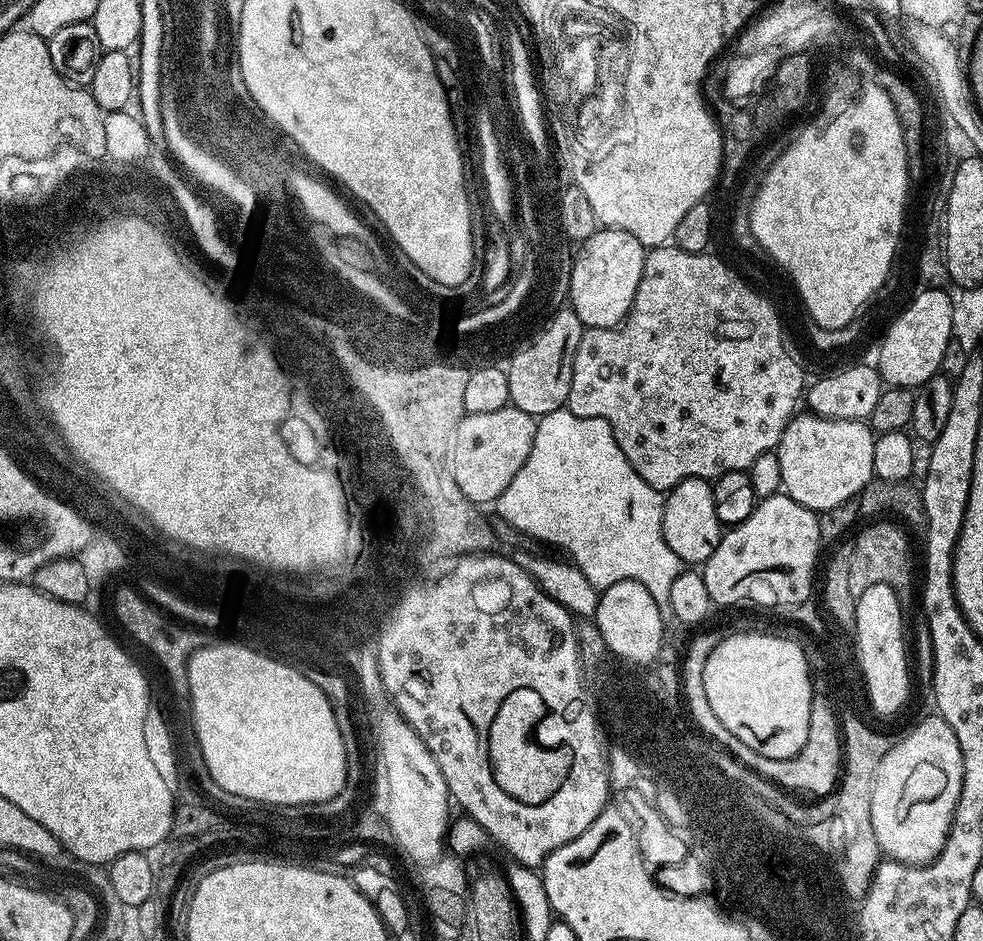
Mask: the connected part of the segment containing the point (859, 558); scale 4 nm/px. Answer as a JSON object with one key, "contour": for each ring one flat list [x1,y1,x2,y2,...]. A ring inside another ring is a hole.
{"contour":[[868,522,851,545,849,588,861,596,870,586,885,584,896,592,901,606,908,606,912,600,912,548,908,545,909,533,896,522]]}

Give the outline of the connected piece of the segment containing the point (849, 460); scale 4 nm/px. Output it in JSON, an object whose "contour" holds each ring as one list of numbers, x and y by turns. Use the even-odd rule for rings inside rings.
{"contour":[[804,410,792,417,774,451,787,496,817,514,859,497,874,477,873,429,863,420,827,420]]}

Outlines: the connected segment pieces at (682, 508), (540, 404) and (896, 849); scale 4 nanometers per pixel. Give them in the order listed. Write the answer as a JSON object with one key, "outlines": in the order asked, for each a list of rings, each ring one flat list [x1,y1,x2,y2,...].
{"outlines":[[[686,478,678,482,672,491,664,496,664,513,662,514,662,534,666,538,666,546,678,554,678,558,688,566,702,566,718,550,718,542,722,535,722,525,718,518,718,510,714,506,714,494,709,481,702,478]],[[568,306,555,309,548,318,551,325,533,337,528,352,513,351,512,361,506,364,511,407,526,410,526,414,537,418,567,405,574,374,574,354,578,354,578,342,582,342,585,330,578,314]],[[931,714,925,720,920,720,912,728,909,736,904,736,900,741,893,743,889,747,887,754,878,762,878,770,874,770,874,778,872,779,872,793,870,794,870,822,874,824,874,838,878,840,878,846,881,853,887,859,897,860,903,864,928,864,940,853,942,846,946,842,949,830,952,829,952,819,954,818,954,810,958,806,958,794,962,790,962,778,964,771,962,770,962,750,958,750,958,738,954,738,954,730,950,730,950,726,946,726,946,722,938,714]]]}

